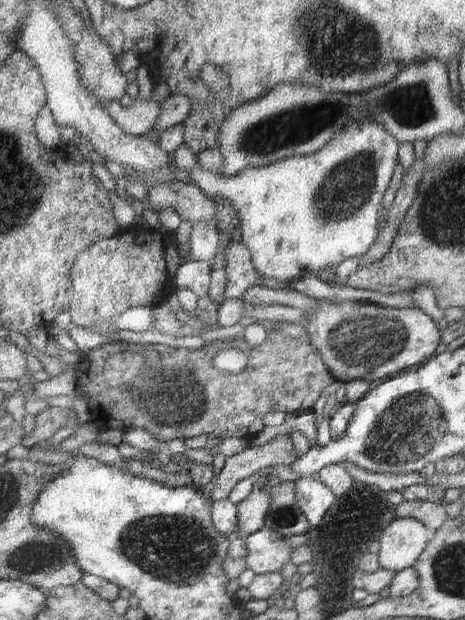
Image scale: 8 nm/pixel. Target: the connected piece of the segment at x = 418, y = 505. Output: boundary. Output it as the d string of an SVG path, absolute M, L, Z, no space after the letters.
M405 500L395 509L397 517L418 519L432 531L443 527L444 523L449 520L449 514L447 511L448 509L445 509L445 504L443 503L423 500Z

